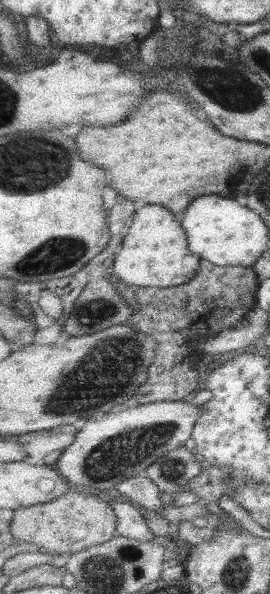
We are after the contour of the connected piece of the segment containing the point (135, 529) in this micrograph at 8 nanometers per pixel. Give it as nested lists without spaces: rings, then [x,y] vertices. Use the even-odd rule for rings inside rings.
[[[110,501],[118,515],[118,534],[139,541],[153,541],[153,533],[147,527],[143,515],[139,513],[139,507],[131,502]]]

